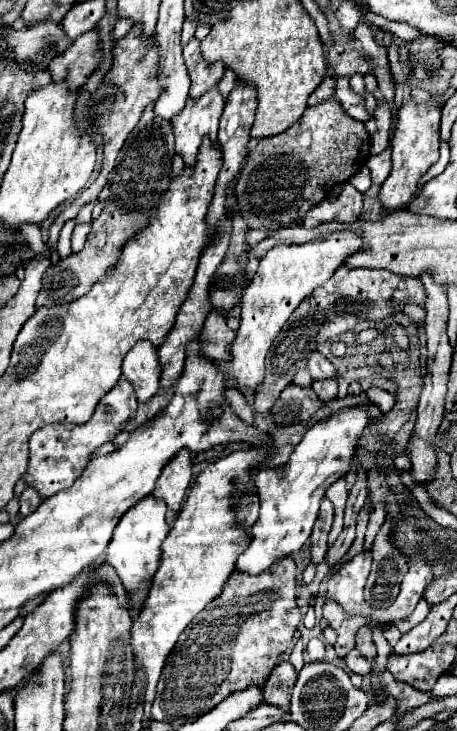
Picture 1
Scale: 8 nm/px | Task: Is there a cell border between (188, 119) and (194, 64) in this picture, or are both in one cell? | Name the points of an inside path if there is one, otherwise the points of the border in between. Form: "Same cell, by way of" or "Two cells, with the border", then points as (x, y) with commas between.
Two cells, with the border (189, 100), (197, 101), (198, 99), (200, 99), (200, 97), (202, 97), (202, 95), (205, 95), (208, 91), (218, 88)

